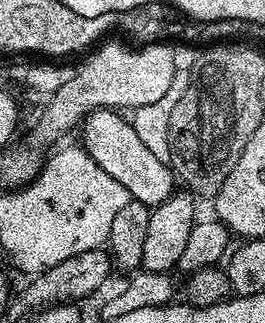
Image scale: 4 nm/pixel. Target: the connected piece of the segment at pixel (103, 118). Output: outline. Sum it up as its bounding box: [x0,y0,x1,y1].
[81,108,175,208]

